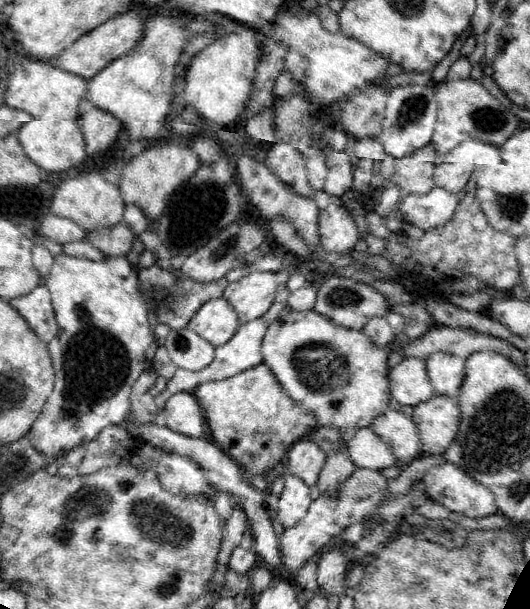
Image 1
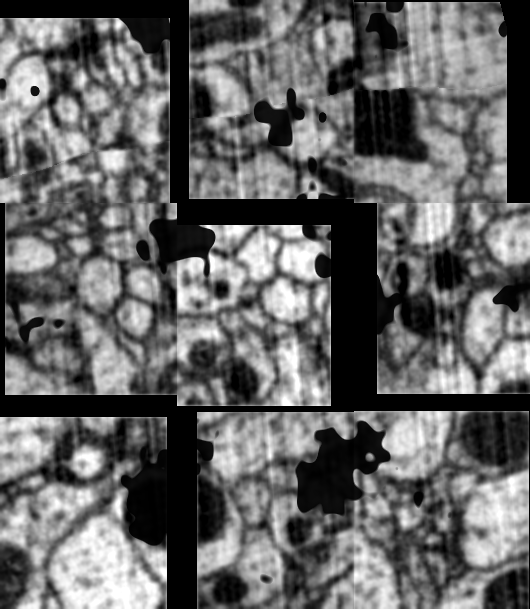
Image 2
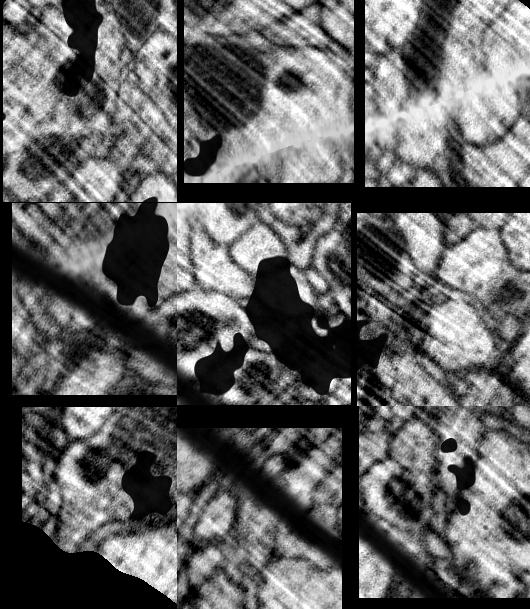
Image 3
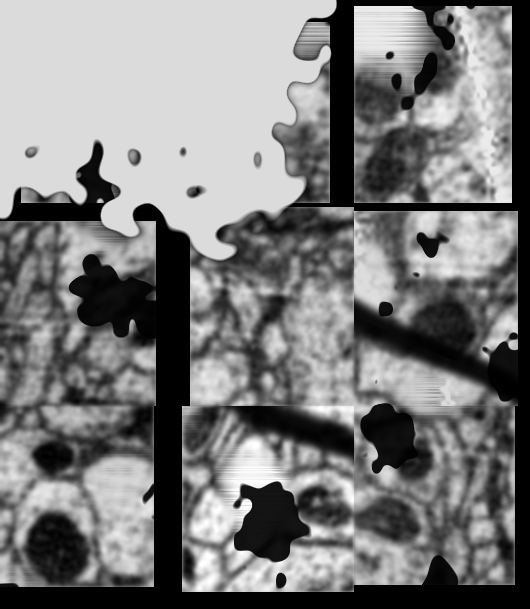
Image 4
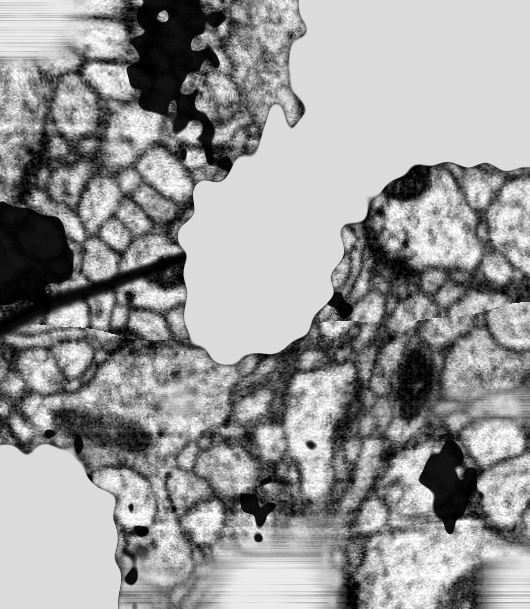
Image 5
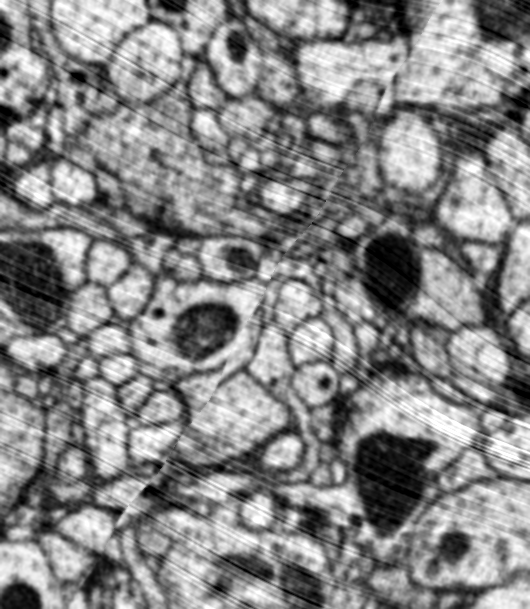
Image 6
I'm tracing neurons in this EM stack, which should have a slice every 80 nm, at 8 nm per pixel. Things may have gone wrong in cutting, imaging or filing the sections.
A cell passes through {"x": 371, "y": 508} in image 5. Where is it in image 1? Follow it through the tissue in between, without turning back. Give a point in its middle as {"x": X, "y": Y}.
{"x": 336, "y": 64}

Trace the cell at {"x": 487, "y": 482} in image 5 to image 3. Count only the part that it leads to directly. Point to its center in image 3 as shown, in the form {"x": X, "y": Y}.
{"x": 521, "y": 231}

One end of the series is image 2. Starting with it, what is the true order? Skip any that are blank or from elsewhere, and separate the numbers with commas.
2, 4, 3, 1, 6, 5

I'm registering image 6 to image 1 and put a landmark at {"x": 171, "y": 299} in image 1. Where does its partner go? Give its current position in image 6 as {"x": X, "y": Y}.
{"x": 355, "y": 357}

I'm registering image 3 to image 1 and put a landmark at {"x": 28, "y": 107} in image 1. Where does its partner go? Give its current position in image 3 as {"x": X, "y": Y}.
{"x": 511, "y": 137}

